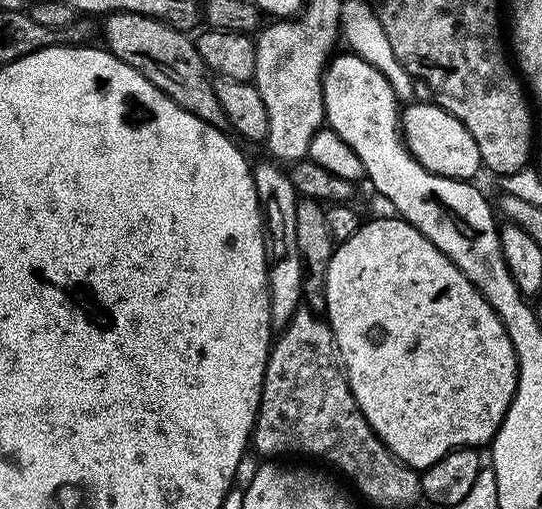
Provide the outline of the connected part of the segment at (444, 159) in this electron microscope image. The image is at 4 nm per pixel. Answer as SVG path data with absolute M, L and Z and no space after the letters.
M423 101L420 105L411 103L402 110L401 128L403 140L407 143L407 149L430 173L436 173L442 177L452 177L454 181L471 181L478 173L481 173L483 160L477 151L477 143L473 135L451 113L437 103L431 105Z

